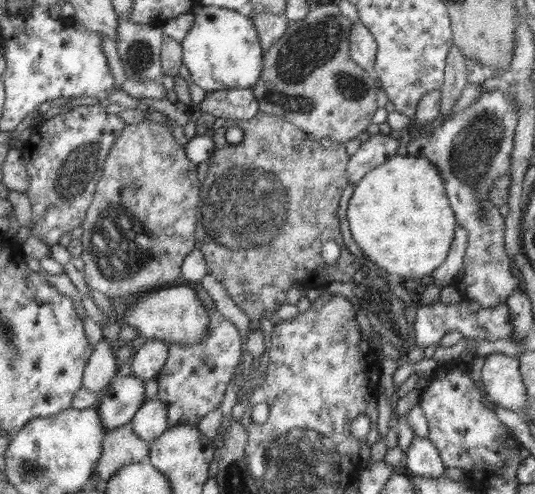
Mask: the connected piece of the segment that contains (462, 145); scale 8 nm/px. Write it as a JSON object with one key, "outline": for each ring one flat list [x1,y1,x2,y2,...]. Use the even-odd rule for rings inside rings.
{"outline":[[511,86,511,90,509,91,510,95,505,96,504,92,502,94,501,91,497,89,493,92,485,92,485,94,481,94,479,100,472,104,469,107,466,107,464,110,455,113,454,111,447,117,440,119,430,128,421,128,421,136,415,137,415,139,411,139,407,147,407,155,423,157,427,160,431,161,431,164,436,166,438,170,439,176,444,180,444,187,446,192,446,197,449,199,450,207,453,209,453,212,456,216,456,222,459,223,465,232,467,232,467,248,463,261,463,268,461,268,459,275,455,278,454,286,458,290,458,292,466,299,475,300,481,307,494,307,498,304,503,304,506,300,519,288,519,279,511,273,511,264,512,260,510,256,506,253,506,248,504,245,504,234,506,230,506,226,504,223,504,217,499,213,499,208,494,206,490,200,488,200,488,194,490,190,494,188,494,182,500,176,507,174,510,169,511,164,511,151,513,150,513,137,515,134,515,127,517,126,519,120,518,106,517,105,517,97,515,97,515,87]]}

